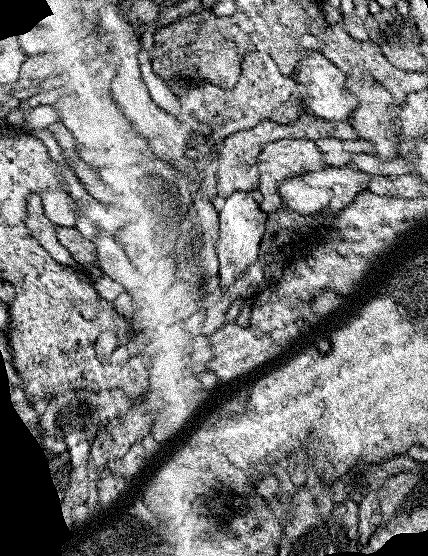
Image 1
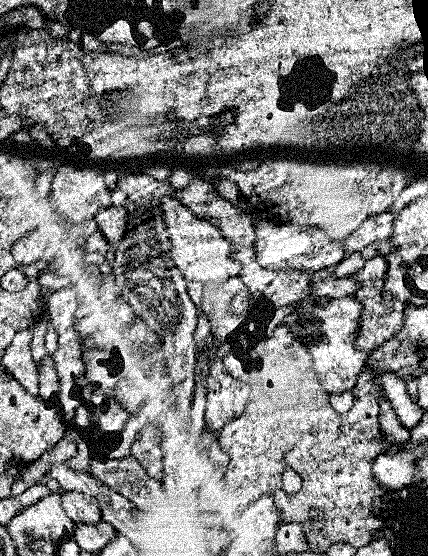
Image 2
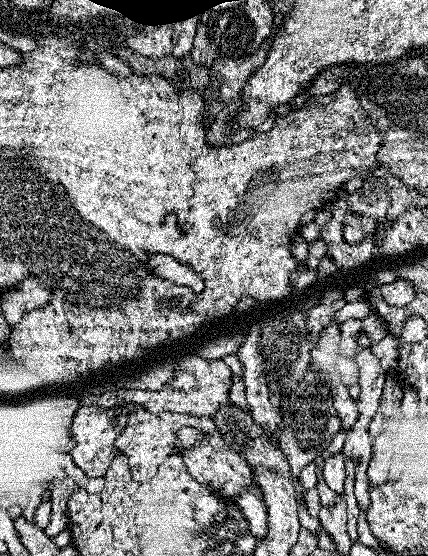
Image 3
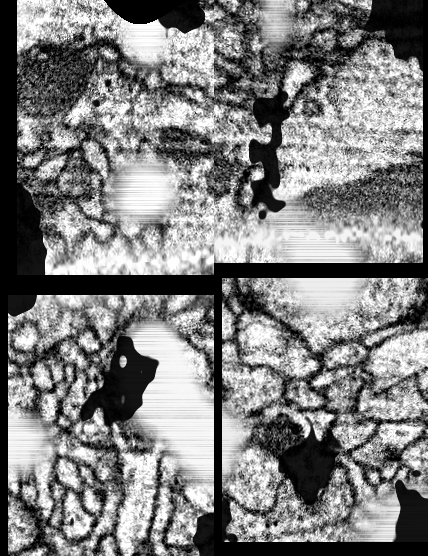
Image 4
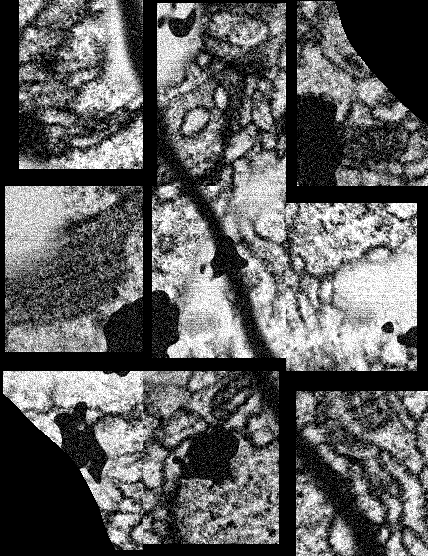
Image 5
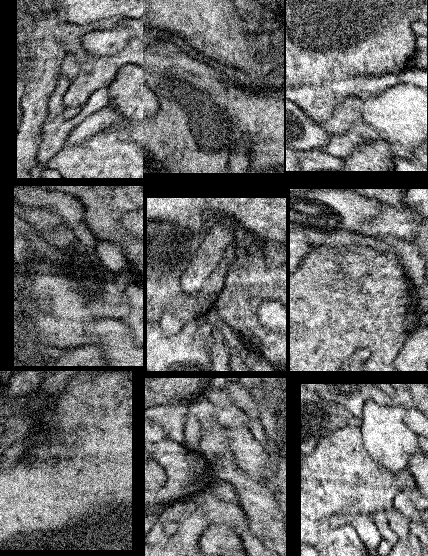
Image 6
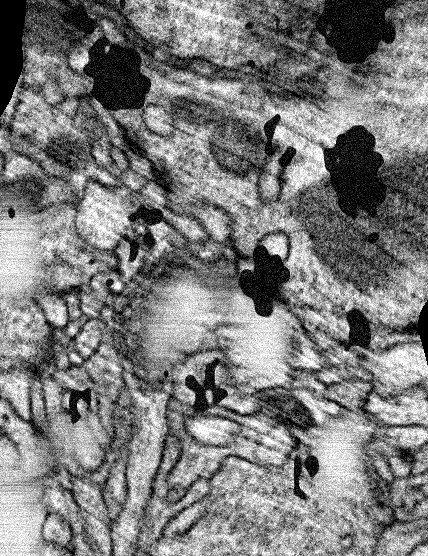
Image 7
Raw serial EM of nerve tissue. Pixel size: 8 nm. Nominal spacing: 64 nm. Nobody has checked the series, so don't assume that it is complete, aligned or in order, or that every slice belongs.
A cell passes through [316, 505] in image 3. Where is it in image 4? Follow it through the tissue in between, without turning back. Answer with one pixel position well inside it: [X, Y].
[91, 504]

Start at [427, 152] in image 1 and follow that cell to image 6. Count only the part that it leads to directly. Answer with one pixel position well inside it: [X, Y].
[397, 120]

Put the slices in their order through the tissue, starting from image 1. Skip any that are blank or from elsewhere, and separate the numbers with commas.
1, 3, 2, 4, 7, 6, 5

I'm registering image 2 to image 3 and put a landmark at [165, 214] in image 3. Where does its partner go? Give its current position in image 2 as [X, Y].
[250, 90]

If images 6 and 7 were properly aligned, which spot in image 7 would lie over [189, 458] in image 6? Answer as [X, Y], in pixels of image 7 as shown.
[37, 438]

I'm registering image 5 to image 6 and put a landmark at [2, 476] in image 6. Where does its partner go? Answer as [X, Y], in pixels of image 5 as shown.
[93, 150]

